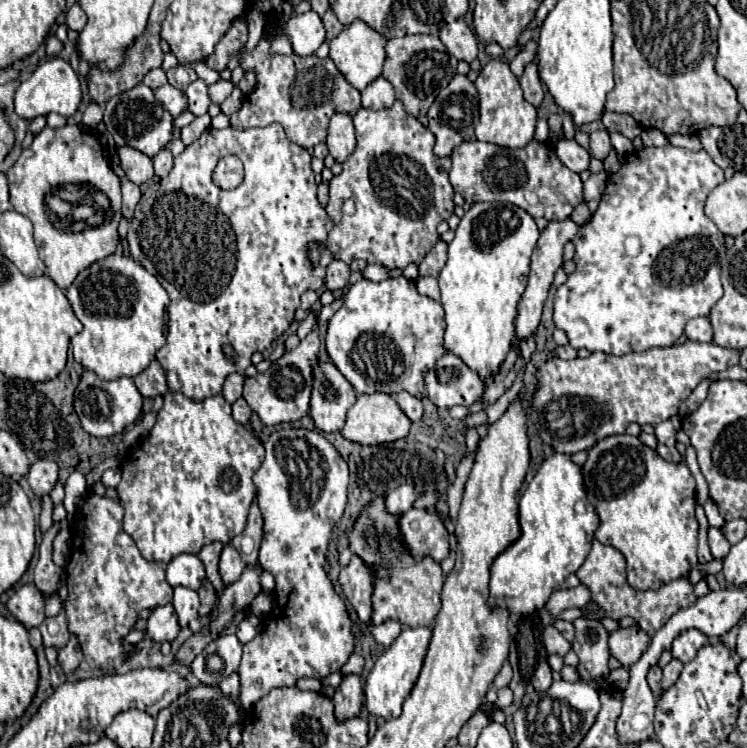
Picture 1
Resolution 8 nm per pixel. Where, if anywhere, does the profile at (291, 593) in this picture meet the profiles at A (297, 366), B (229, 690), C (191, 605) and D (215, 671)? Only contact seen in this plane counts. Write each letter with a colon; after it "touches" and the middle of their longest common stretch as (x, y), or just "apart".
A: touches (285, 424)
B: touches (239, 685)
C: apart
D: touches (241, 657)

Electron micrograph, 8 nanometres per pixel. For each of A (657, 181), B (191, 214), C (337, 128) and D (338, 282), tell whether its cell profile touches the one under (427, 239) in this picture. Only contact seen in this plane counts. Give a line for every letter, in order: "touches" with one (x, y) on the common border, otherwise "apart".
A: apart
B: touches (329, 232)
C: touches (355, 139)
D: touches (342, 260)

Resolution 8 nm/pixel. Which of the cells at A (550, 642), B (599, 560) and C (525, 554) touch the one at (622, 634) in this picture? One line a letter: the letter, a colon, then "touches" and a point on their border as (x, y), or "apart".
A: apart
B: touches (643, 630)
C: apart

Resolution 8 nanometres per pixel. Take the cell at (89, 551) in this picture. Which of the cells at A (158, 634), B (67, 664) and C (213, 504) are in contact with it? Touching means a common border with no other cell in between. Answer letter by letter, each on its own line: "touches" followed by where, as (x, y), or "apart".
A: touches (161, 605)
B: touches (79, 647)
C: touches (133, 538)

